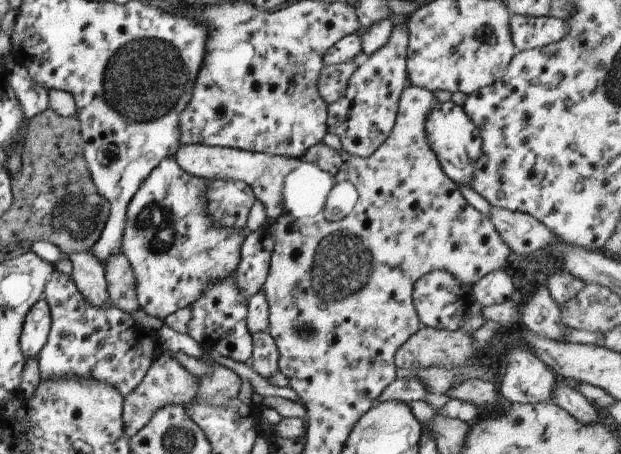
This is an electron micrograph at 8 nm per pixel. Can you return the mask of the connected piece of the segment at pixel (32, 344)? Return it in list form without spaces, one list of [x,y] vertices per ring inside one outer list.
[[[44,298],[39,299],[25,317],[20,336],[20,348],[26,358],[38,358],[47,342],[51,328],[51,313]]]

